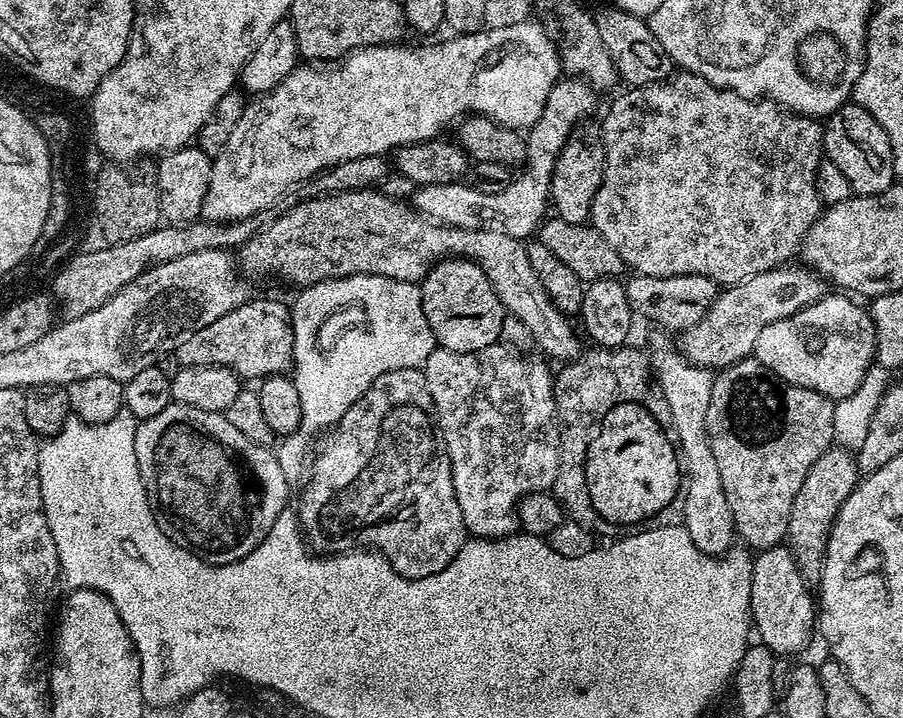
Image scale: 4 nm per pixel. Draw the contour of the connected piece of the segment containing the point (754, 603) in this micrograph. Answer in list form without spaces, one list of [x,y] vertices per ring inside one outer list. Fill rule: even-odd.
[[[786,546],[765,548],[752,561],[750,582],[750,620],[759,643],[765,644],[777,657],[795,657],[812,640],[818,624],[818,608],[810,585],[802,578]],[[760,556],[760,557],[759,557]]]

